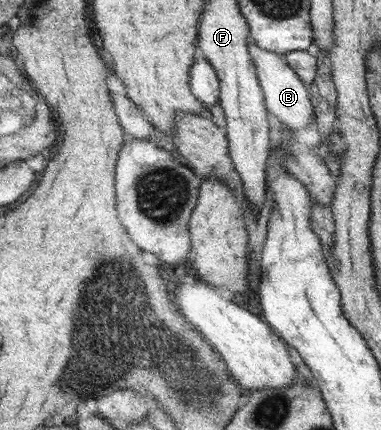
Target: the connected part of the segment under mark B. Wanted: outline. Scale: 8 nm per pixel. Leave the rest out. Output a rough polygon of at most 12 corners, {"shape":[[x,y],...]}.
{"shape":[[249,44],[265,101],[292,130],[312,124],[309,85],[285,55]]}

